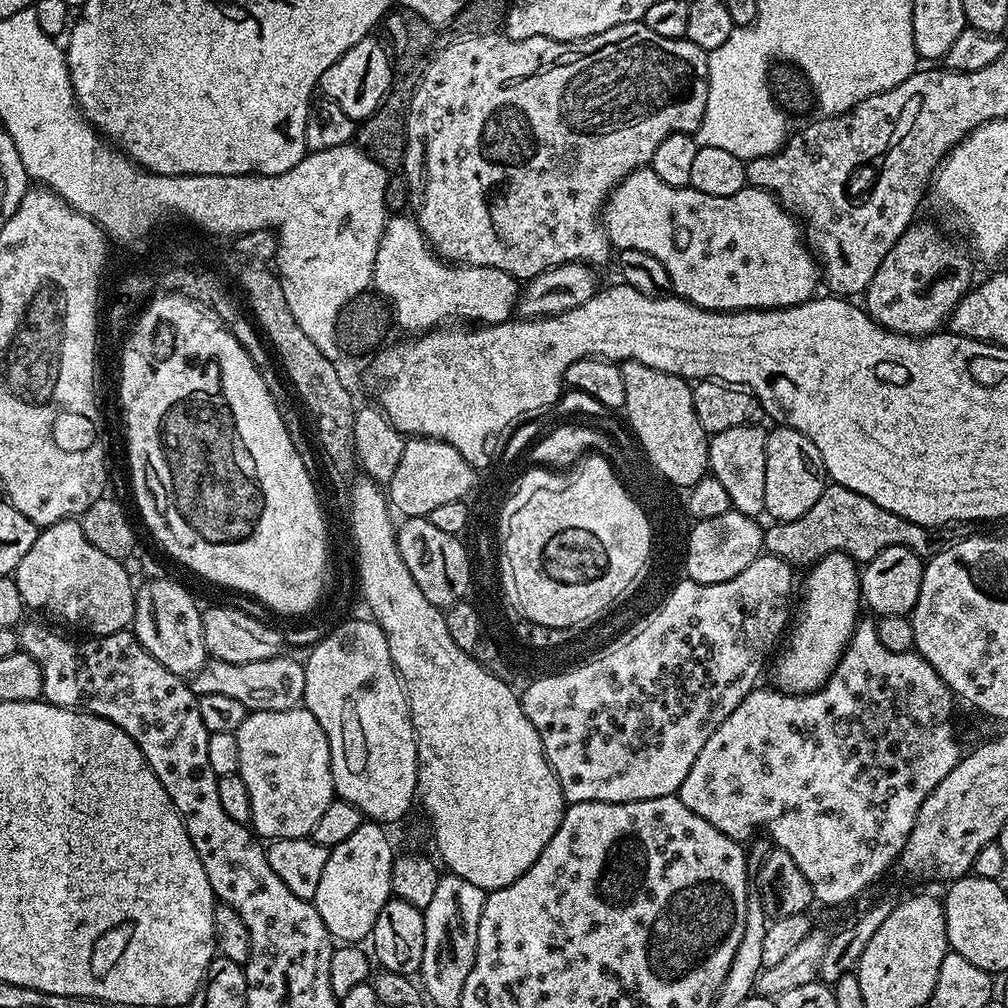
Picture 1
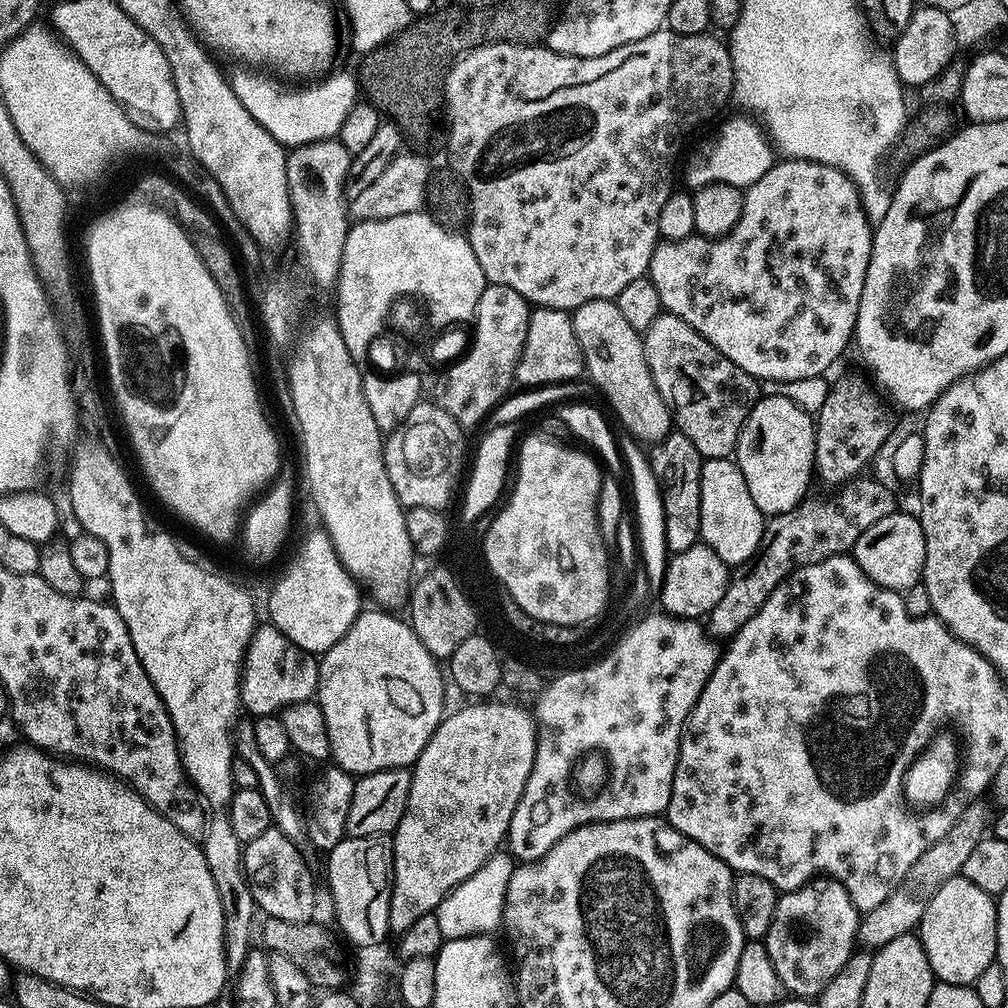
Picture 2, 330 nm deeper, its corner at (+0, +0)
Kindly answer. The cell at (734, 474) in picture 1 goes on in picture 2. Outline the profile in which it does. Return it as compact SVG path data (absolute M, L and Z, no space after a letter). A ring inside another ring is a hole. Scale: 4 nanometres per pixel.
M732 458L704 460L700 485L702 486L700 540L715 549L724 564L735 566L746 562L758 550L766 517L758 510L758 505L750 494L750 486L746 486L742 470Z

